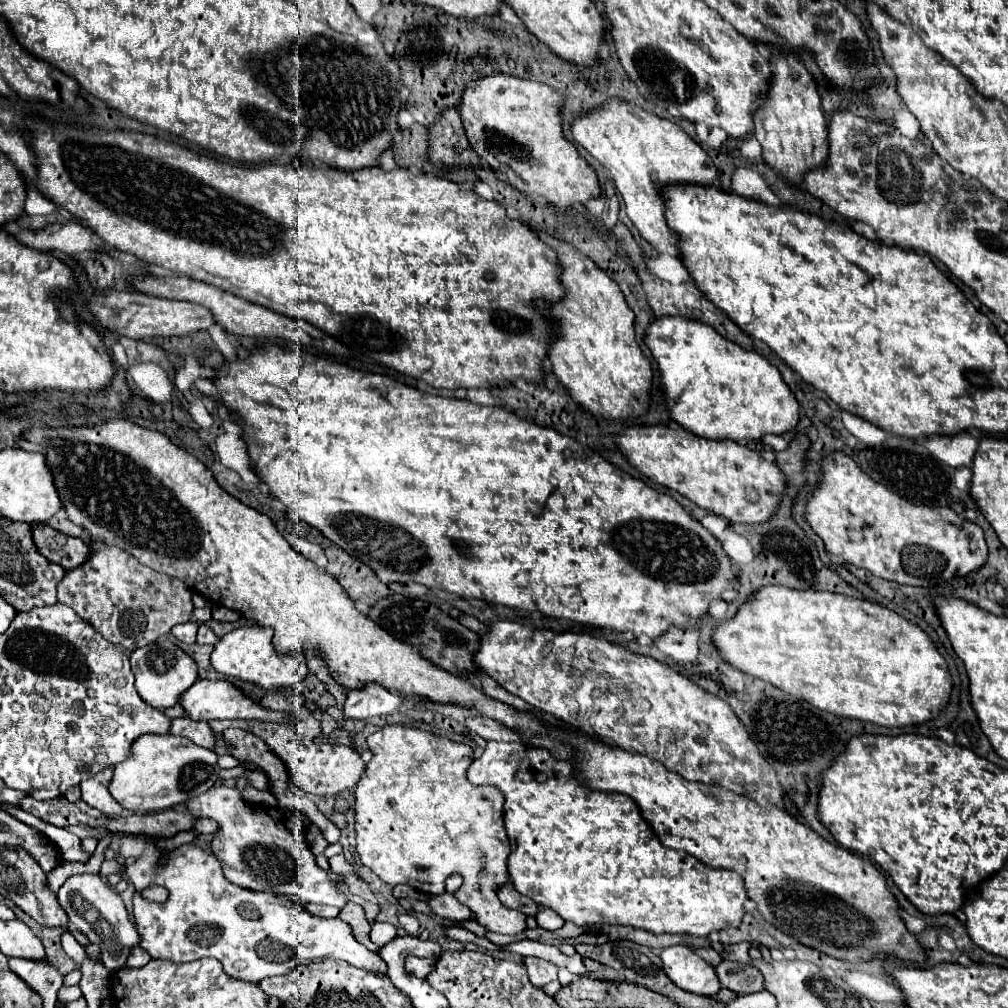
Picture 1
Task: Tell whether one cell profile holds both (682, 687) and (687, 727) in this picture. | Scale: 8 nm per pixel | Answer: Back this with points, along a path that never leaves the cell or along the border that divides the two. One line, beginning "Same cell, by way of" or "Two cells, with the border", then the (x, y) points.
Same cell, by way of (690, 706), (680, 716)

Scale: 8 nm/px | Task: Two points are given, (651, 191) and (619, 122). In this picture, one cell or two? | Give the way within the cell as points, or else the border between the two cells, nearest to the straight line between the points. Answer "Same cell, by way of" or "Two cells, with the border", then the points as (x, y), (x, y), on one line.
Same cell, by way of (629, 157)

